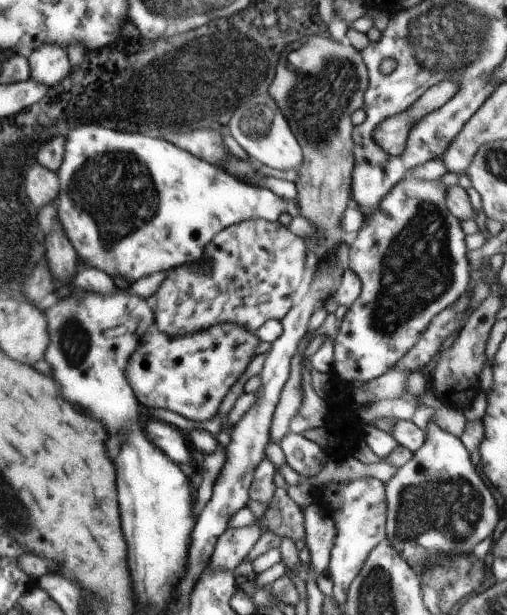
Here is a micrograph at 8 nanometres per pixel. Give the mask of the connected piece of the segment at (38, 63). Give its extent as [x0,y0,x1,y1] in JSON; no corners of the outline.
[27,44,71,87]

